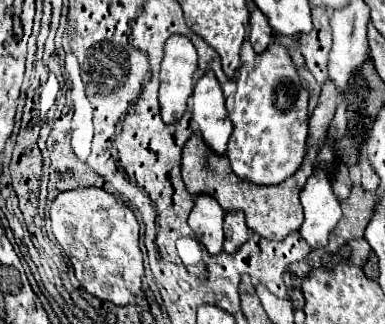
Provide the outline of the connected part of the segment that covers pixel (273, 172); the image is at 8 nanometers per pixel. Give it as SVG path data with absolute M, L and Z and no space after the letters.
M272 43L264 53L256 55L252 63L242 63L236 71L236 91L226 99L228 115L234 123L234 133L228 141L226 155L238 177L256 185L276 185L294 175L306 153L308 137L308 93L300 85L298 71L290 53L280 43Z

